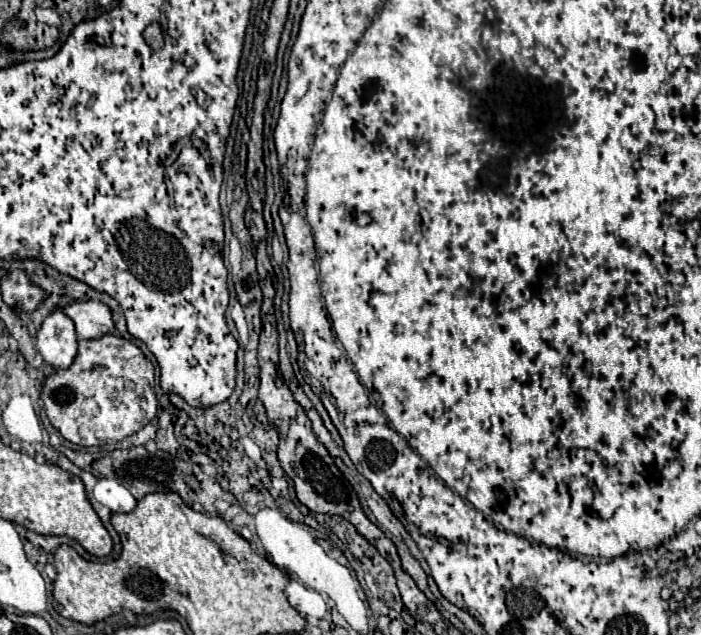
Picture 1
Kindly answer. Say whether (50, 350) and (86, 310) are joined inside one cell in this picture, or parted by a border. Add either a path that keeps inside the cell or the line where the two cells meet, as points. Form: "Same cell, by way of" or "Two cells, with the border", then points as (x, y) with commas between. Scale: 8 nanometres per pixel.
Two cells, with the border (61, 308), (62, 311), (64, 311), (64, 313), (66, 313), (66, 315), (68, 315), (70, 319), (72, 319), (79, 340)

